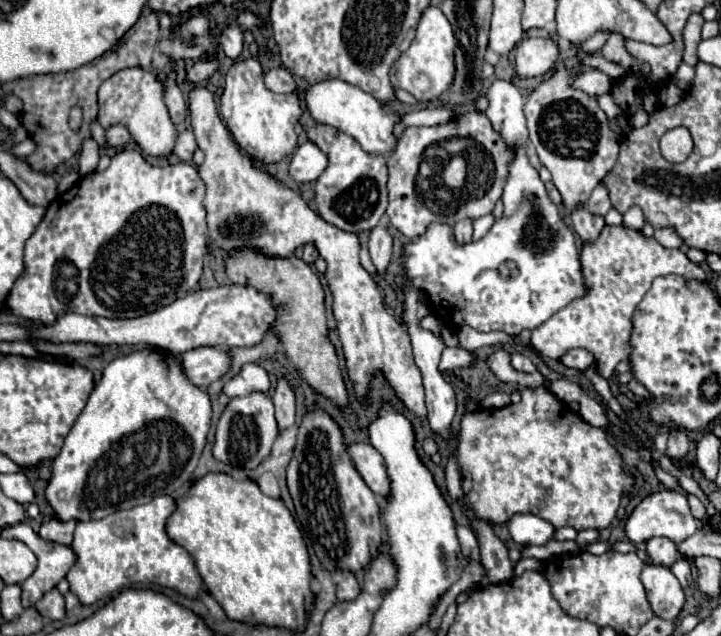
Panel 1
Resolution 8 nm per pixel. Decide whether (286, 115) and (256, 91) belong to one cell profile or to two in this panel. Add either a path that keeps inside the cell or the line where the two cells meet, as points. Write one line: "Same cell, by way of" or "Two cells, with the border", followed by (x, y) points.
Same cell, by way of (270, 105)

